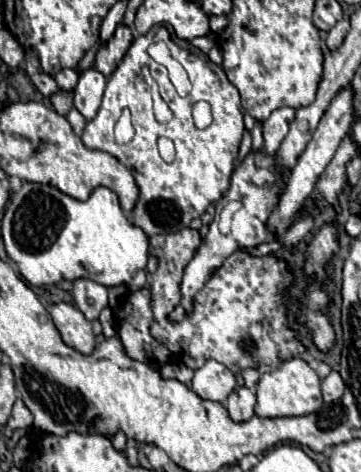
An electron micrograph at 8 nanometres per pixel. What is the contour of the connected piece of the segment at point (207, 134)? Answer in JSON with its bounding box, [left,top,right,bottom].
[81,26,245,236]

